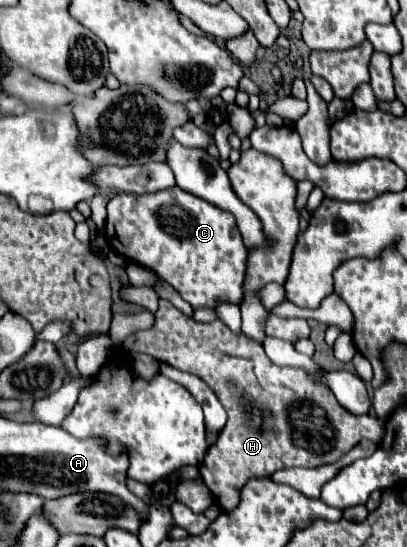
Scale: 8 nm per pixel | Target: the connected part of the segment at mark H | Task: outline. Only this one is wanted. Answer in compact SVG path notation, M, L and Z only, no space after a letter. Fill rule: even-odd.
M164 298L159 300L152 328L131 334L124 340L123 347L128 352L150 354L158 362L166 362L182 372L190 372L190 374L196 374L198 378L204 378L204 382L208 382L208 386L212 386L212 390L220 398L222 406L228 412L228 422L226 422L218 442L207 450L206 456L199 466L199 473L216 502L224 510L234 510L238 506L240 490L246 486L246 482L250 478L268 478L276 470L294 468L294 466L318 468L318 466L334 464L344 454L348 454L362 438L380 442L380 438L384 436L384 422L380 418L354 416L338 404L338 400L334 398L334 394L328 388L314 384L306 376L304 370L274 366L266 358L260 342L254 342L244 334L236 336L234 332L232 332L232 340L230 340L230 328L224 326L222 320L214 320L214 322L206 322L206 324L196 322L182 314ZM256 358L258 358L258 366L262 368L262 376L264 376L262 384L258 382L258 376L254 370Z

